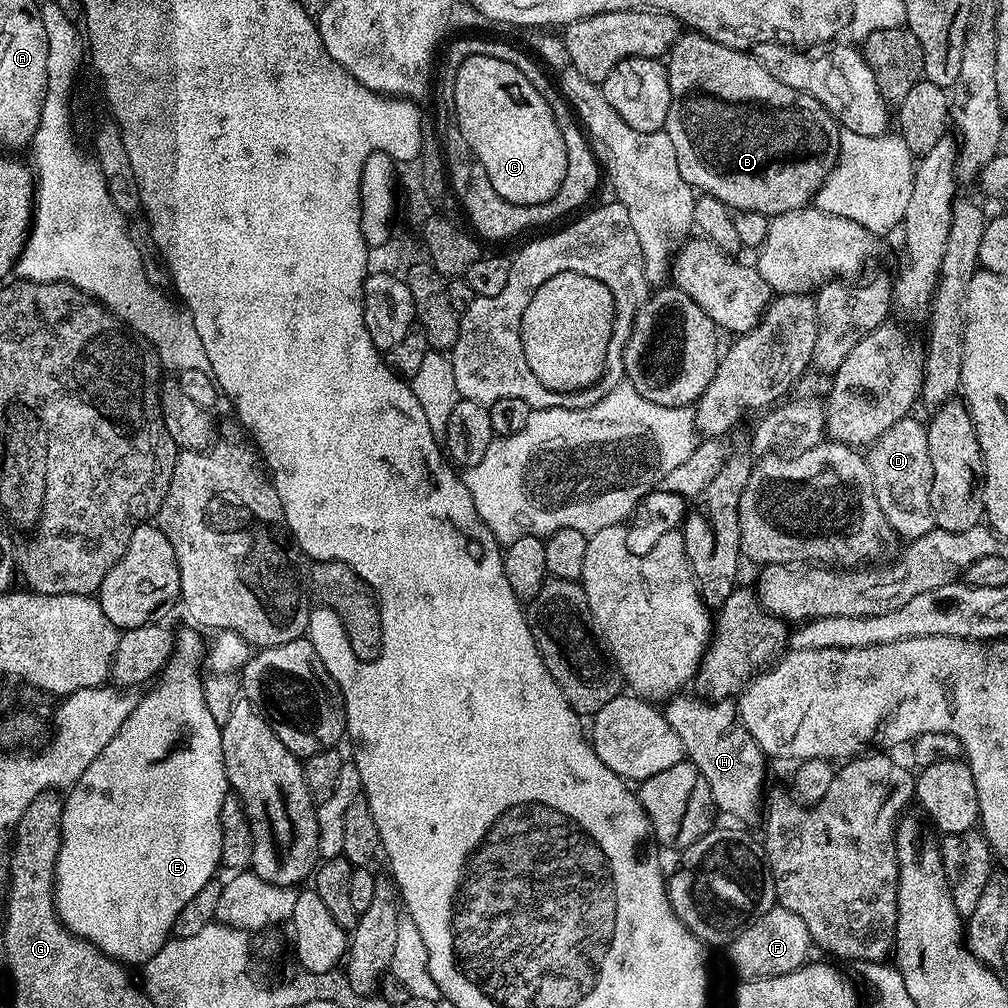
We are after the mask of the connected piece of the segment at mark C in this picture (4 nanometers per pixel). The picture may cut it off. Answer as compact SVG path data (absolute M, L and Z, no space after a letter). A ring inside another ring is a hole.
M468 60L468 64L462 65L460 80L456 80L456 108L460 108L460 124L464 127L470 150L478 162L486 166L490 186L511 204L541 204L554 198L558 186L562 186L562 178L566 178L568 147L560 144L560 132L556 132L552 116L548 116L544 100L528 88L528 80L524 80L516 68L500 64L500 60Z

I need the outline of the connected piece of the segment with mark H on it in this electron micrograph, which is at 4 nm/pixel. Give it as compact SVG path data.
M684 695L669 696L662 711L674 734L682 738L687 763L693 764L702 774L702 778L706 778L712 803L719 811L721 808L741 825L759 825L762 820L762 801L766 796L764 751L760 749L758 742L754 742L754 738L750 738L750 734L740 723L737 705L731 699L713 702L708 698L699 700L696 696Z

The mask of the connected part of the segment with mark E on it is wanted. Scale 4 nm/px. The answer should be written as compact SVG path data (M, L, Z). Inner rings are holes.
M199 631L184 632L175 637L171 664L165 667L158 679L151 685L145 696L141 695L136 702L136 709L122 722L122 730L110 738L106 750L86 766L86 774L78 778L78 782L67 789L63 797L64 809L62 810L62 826L60 827L60 849L56 858L56 883L54 885L54 899L56 901L56 913L60 920L66 925L75 936L81 936L84 940L89 940L97 948L101 948L107 956L113 960L119 960L125 966L143 966L151 956L158 954L158 950L172 936L174 918L202 890L202 886L209 884L217 875L216 868L221 867L220 855L222 854L222 802L229 792L228 775L224 769L224 759L222 758L222 727L218 722L214 722L214 717L206 707L206 698L202 698L201 669L198 661L205 655L206 640Z

